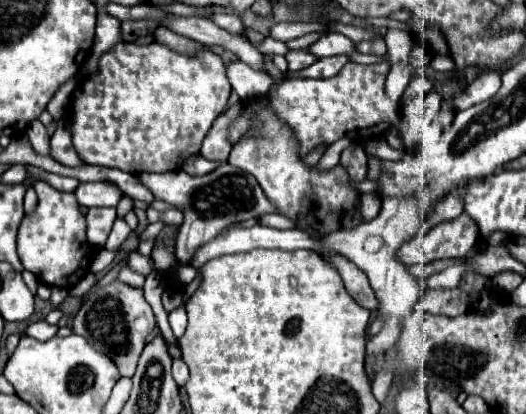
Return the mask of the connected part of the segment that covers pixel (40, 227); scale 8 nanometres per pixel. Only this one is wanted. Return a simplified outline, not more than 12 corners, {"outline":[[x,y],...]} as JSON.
{"outline":[[35,182],[19,258],[53,286],[89,270],[75,194]]}

